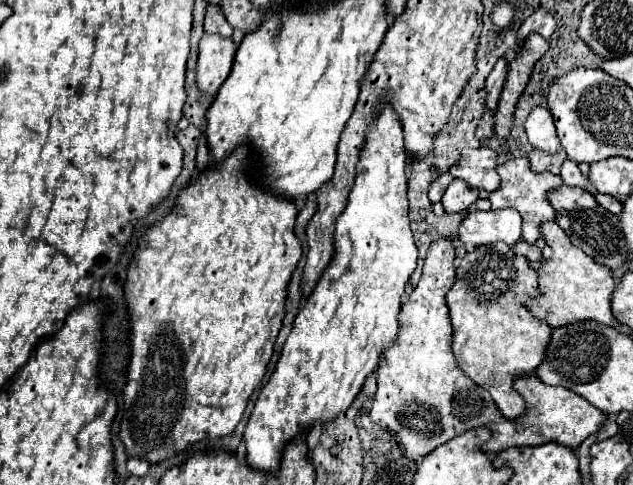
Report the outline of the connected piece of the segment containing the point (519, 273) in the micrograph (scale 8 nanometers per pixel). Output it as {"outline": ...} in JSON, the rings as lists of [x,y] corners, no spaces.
{"outline":[[[493,243],[493,245],[479,245],[475,251],[467,253],[461,259],[461,267],[457,269],[457,279],[453,289],[447,293],[447,309],[449,319],[453,325],[453,345],[451,351],[457,359],[457,367],[479,387],[485,387],[503,417],[517,419],[521,411],[525,411],[523,397],[513,389],[513,379],[517,375],[531,375],[535,373],[535,367],[543,361],[545,347],[549,343],[551,327],[547,323],[541,323],[537,317],[529,313],[523,303],[529,297],[535,297],[537,291],[537,271],[529,267],[525,257],[513,255],[511,247],[505,243]]]}

